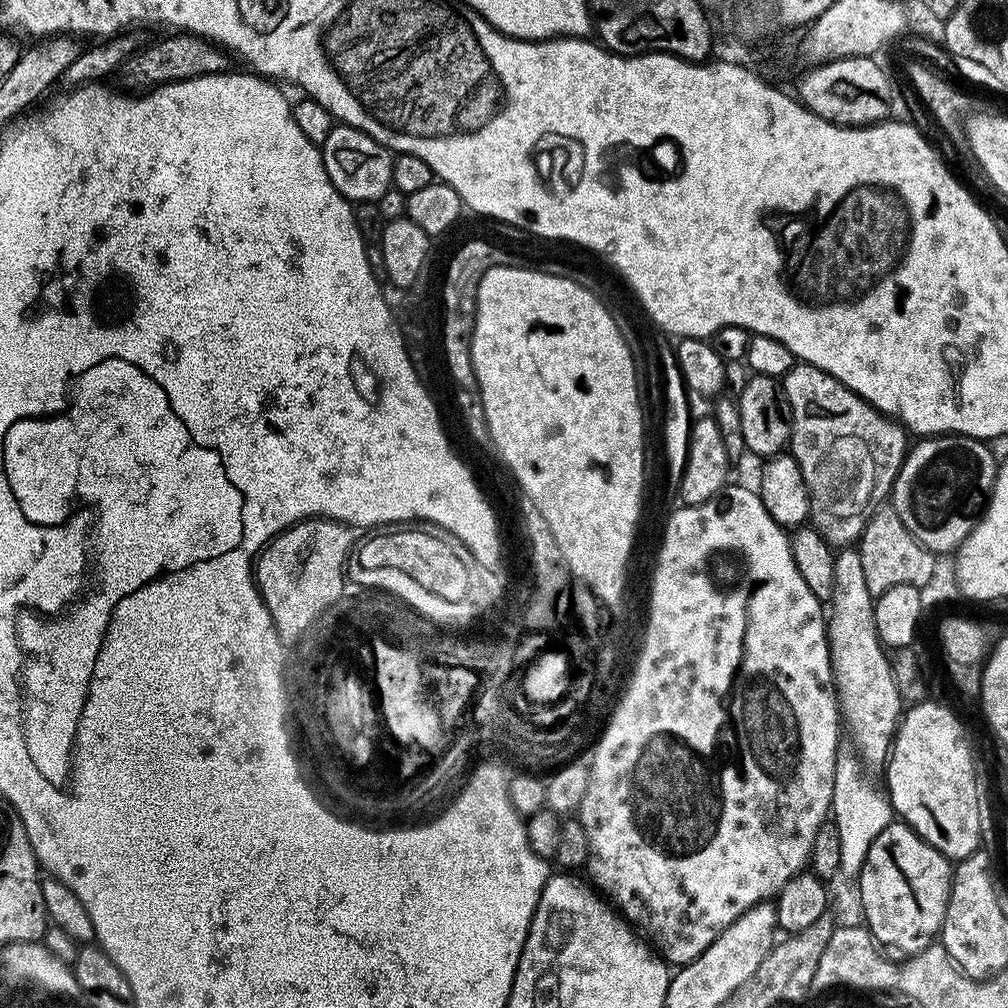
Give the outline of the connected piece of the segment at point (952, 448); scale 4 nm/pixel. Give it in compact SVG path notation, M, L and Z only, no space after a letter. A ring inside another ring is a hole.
M941 434L913 443L904 458L904 464L896 475L892 487L890 507L896 511L898 518L910 530L910 534L925 548L937 554L943 554L953 548L959 549L964 540L972 533L978 517L985 511L988 497L996 485L998 460L992 457L992 452L983 440L975 440L972 436L959 434Z

